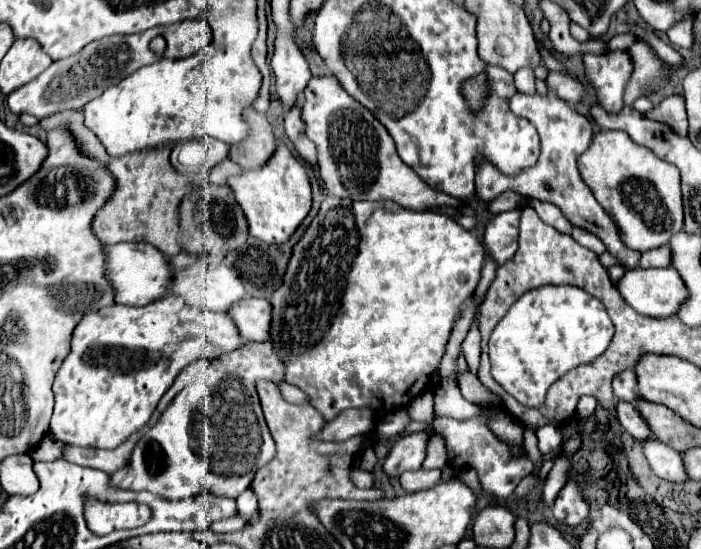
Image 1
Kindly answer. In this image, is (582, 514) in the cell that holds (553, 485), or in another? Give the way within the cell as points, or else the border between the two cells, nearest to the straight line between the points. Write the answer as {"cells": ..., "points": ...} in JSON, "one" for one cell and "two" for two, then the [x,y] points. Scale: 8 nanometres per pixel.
{"cells":"two","points":[[549,509],[554,505],[554,502],[556,501],[556,498],[558,497],[560,490],[562,490],[562,488],[564,488],[564,486],[568,483]]}

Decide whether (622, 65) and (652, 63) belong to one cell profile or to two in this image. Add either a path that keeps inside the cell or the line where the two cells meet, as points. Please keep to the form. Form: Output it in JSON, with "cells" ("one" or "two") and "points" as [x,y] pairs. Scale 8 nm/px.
{"cells":"two","points":[[625,105],[625,91],[627,91],[628,82],[631,80],[635,68],[635,62],[632,60],[630,54],[628,54],[627,49]]}

